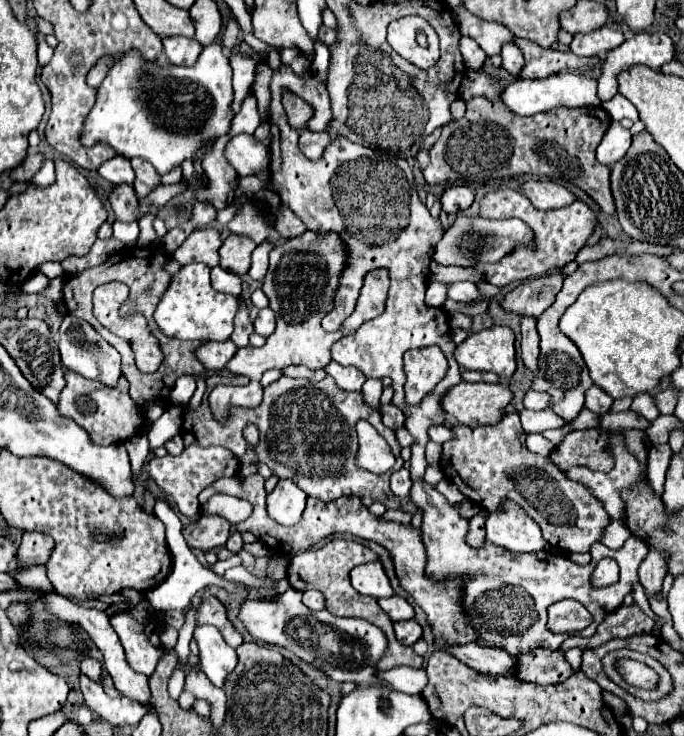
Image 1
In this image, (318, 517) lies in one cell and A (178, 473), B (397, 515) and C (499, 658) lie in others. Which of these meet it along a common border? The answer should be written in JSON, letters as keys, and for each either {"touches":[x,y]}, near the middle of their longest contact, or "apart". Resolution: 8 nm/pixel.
{"A":{"touches":[205,488]},"B":{"touches":[394,521]},"C":{"touches":[460,645]}}

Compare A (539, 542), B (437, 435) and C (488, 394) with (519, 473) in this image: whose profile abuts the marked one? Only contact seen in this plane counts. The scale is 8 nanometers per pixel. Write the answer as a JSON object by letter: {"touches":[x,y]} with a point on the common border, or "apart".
{"A":{"touches":[526,514]},"B":{"touches":[452,434]},"C":{"touches":[480,425]}}

